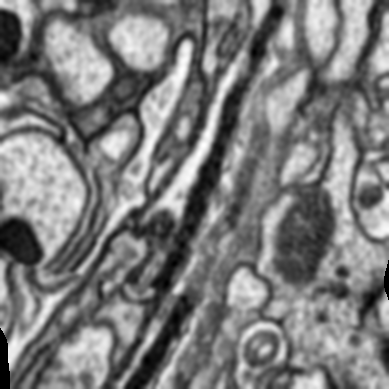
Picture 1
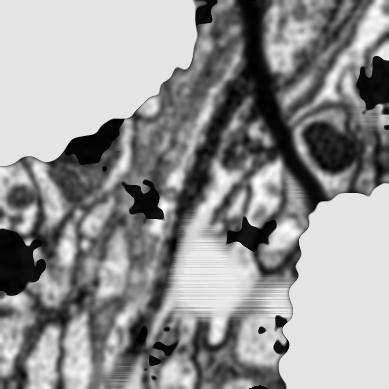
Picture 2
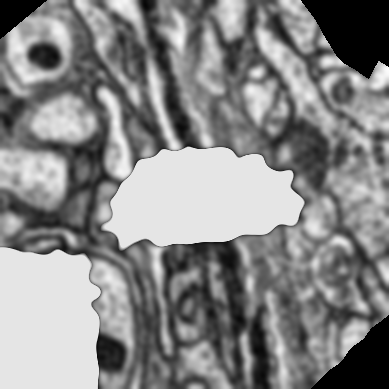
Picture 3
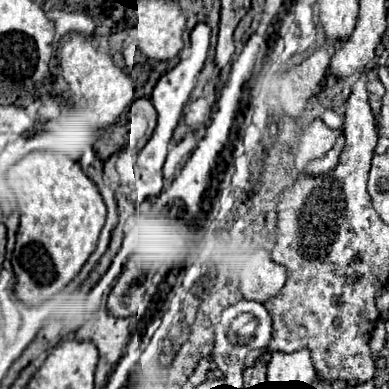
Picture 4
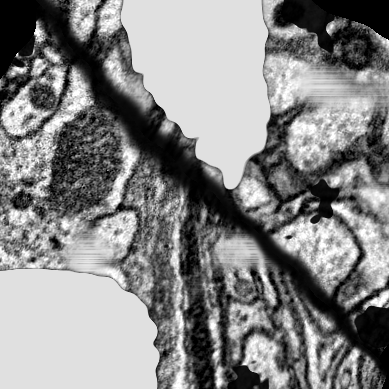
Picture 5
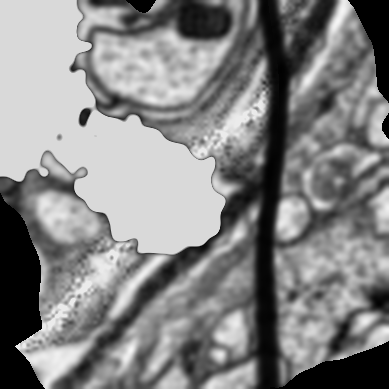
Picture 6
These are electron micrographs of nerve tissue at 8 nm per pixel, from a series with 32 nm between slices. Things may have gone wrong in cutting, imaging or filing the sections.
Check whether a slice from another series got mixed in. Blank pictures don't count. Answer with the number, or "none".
none

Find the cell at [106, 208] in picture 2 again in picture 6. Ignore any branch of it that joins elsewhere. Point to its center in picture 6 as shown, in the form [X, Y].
[232, 333]

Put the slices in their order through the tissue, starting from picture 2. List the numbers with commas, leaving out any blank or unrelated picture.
2, 5, 1, 4, 3, 6

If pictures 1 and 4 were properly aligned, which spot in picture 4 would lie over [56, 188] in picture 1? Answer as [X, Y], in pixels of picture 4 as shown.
[74, 207]

